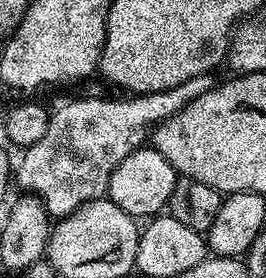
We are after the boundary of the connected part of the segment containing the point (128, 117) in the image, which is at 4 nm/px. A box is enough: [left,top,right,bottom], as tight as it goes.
[17,74,211,217]

